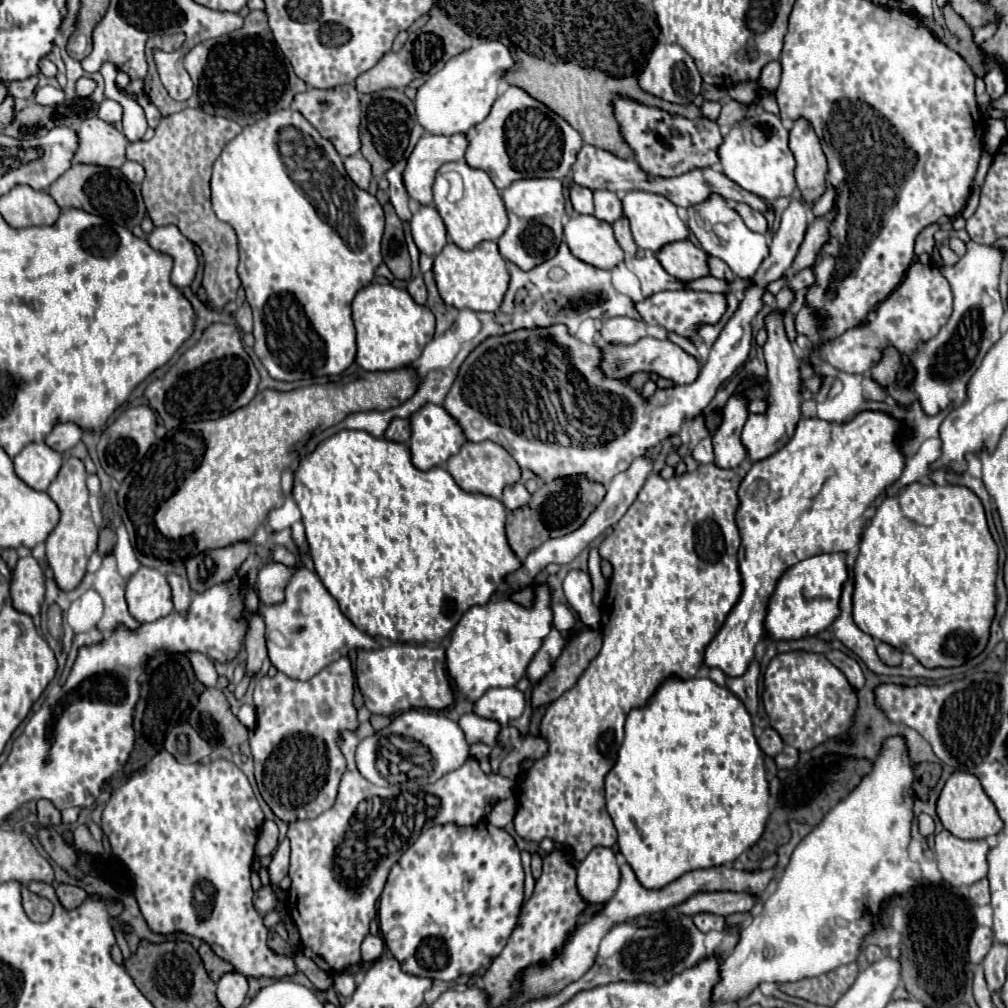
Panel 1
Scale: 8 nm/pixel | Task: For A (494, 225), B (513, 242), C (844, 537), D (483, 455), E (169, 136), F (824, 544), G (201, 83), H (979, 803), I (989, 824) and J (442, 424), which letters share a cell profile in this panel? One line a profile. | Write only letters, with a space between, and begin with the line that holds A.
A
B
C F
D
E
G
H I
J

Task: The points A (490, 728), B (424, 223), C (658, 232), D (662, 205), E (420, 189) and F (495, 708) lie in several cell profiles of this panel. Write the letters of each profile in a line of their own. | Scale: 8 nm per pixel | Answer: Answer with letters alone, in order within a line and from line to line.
A
B
C D
E
F

